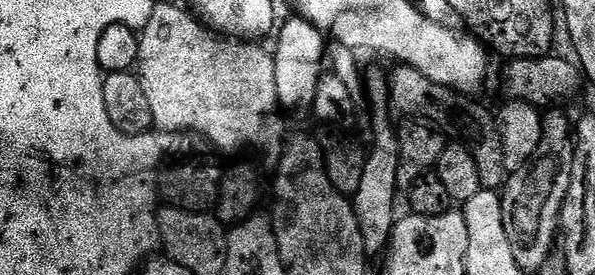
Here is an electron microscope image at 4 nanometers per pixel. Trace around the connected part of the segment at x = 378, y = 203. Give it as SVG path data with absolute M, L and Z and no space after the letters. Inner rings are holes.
M378 118L374 122L374 151L365 155L362 175L360 176L360 188L356 188L356 192L352 196L354 215L358 218L358 227L362 233L362 239L366 242L367 255L374 256L382 249L385 251L391 245L392 235L396 230L394 201L397 200L398 189L400 189L399 165L398 139L395 127L390 127L384 119Z

